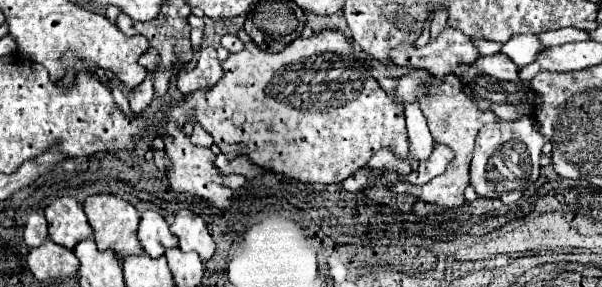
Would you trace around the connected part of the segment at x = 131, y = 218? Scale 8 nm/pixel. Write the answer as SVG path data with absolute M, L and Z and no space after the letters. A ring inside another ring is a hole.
M91 195L85 201L85 215L89 219L89 225L93 227L93 239L99 247L99 251L113 251L119 259L129 255L141 255L141 243L137 239L137 227L139 227L139 211L123 201L117 195Z

